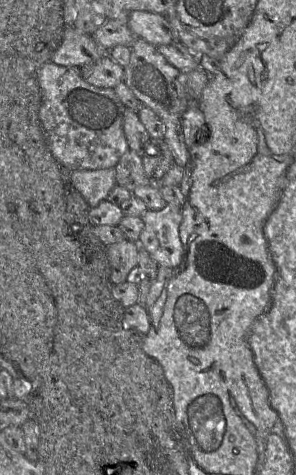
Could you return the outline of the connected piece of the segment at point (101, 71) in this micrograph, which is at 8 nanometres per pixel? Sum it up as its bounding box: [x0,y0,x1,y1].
[80,55,124,89]

